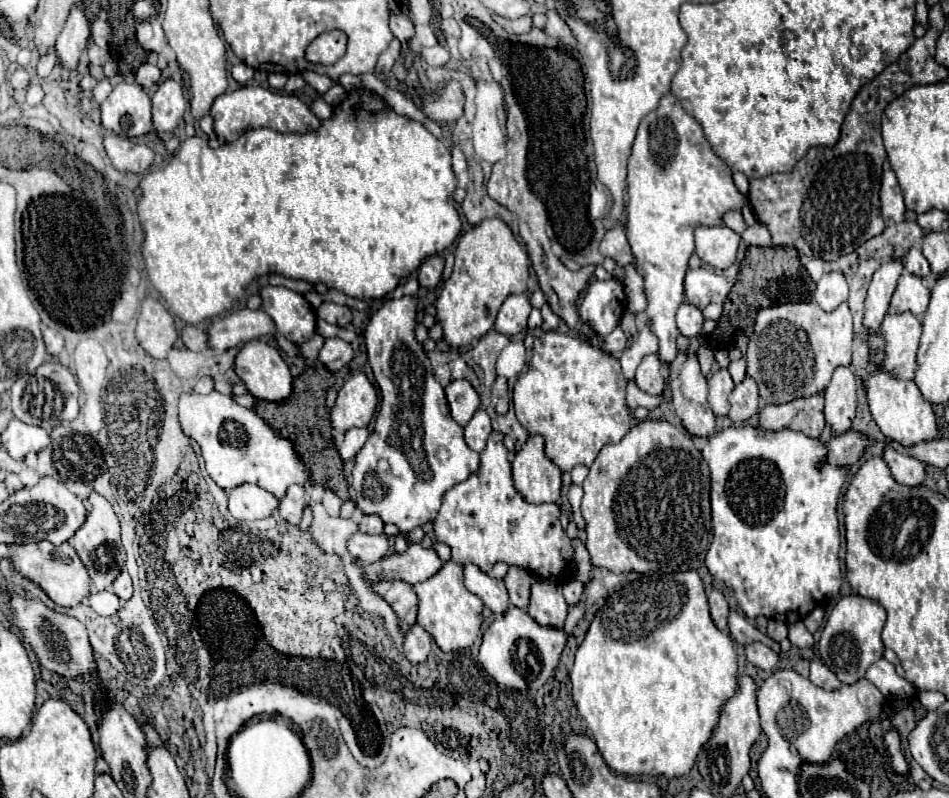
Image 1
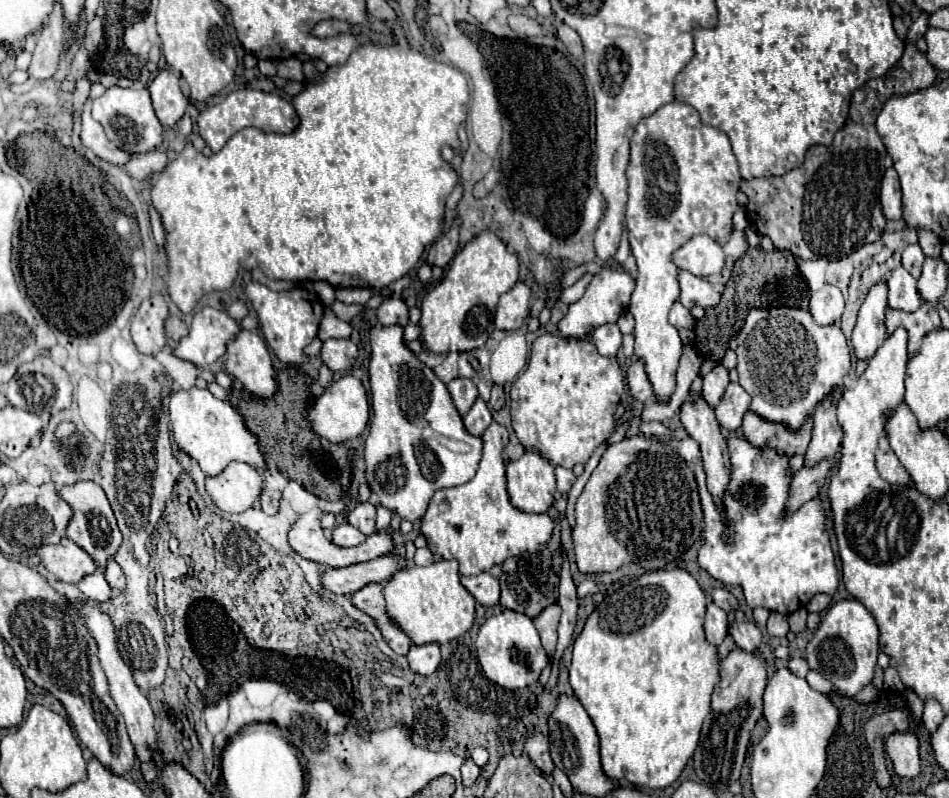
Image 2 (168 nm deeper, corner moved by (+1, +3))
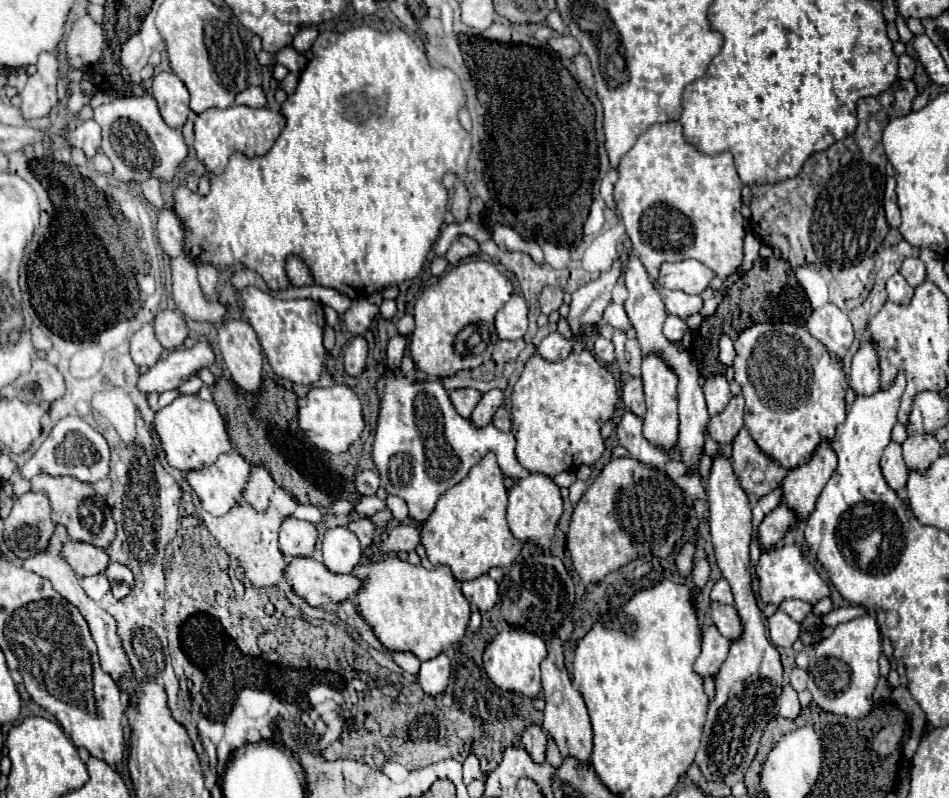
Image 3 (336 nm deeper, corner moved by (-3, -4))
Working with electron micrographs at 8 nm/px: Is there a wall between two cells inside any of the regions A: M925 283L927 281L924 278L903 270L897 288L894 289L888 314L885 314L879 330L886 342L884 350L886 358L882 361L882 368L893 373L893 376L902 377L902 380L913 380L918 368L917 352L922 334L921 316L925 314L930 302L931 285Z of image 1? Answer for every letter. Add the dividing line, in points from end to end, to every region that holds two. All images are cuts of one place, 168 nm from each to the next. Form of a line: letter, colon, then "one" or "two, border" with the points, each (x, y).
A: two, border (888, 314), (909, 311), (920, 317)

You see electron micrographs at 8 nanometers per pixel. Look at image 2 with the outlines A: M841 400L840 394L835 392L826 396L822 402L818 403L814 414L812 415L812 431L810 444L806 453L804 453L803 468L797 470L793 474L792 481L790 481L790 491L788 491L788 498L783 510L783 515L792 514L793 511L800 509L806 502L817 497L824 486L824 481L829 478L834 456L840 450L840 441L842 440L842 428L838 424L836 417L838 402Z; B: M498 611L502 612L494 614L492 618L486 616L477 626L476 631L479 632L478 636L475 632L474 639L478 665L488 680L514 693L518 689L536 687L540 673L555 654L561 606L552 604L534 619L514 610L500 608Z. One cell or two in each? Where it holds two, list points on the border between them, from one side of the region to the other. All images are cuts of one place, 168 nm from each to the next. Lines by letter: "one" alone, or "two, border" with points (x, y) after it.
A: two, border (831, 460), (825, 458), (814, 465), (803, 466)
B: two, border (533, 619), (532, 621), (540, 638), (541, 646), (549, 657)

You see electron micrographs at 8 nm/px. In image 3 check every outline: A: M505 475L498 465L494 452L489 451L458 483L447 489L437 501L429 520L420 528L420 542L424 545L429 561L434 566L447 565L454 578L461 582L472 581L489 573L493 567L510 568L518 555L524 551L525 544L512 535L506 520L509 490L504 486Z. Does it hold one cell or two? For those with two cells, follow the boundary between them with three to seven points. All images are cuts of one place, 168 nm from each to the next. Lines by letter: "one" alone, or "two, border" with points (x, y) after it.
A: one

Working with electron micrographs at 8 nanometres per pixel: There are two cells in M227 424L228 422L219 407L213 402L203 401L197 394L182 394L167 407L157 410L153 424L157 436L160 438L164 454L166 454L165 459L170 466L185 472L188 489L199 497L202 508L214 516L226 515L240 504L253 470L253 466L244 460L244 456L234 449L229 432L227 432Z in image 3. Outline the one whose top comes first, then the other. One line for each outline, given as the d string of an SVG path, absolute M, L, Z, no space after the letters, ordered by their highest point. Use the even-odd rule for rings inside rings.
M182 394L167 407L156 411L153 428L160 438L167 462L187 475L190 471L207 468L220 455L234 450L227 424L215 403L203 401L197 394Z
M237 450L228 454L222 454L218 460L205 469L190 471L186 476L188 489L195 492L199 497L200 504L207 513L214 516L223 516L235 509L243 500L244 489L248 485L248 480L253 470L253 466L244 460L244 456Z

